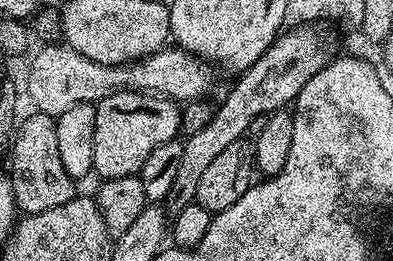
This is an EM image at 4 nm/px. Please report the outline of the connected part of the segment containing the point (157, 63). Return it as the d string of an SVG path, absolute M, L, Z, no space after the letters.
M50 42L35 54L30 60L30 69L26 72L26 92L30 95L33 107L39 112L57 118L68 110L68 106L77 104L94 104L106 96L111 96L113 92L129 90L132 92L153 92L160 96L169 96L175 102L185 102L196 100L207 95L210 88L211 65L201 60L199 56L193 56L190 52L184 52L177 46L167 46L160 51L145 56L141 62L133 64L117 64L116 66L103 66L76 54L69 44L65 42Z

